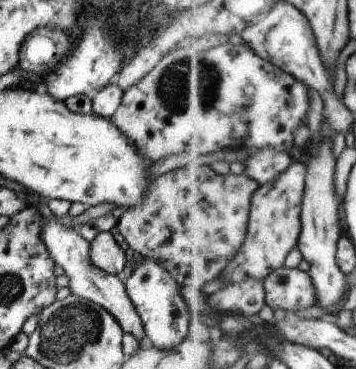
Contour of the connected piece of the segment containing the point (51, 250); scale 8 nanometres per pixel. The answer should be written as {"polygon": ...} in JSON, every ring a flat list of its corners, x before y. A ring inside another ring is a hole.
{"polygon":[[45,219,42,221,40,237,53,262,63,269,63,275,67,277,71,293,104,308,114,318,123,333,130,334,138,342,145,338,142,322,125,292,124,285,115,275,97,268,89,260,88,242,78,235,77,230,67,229,53,220]]}

